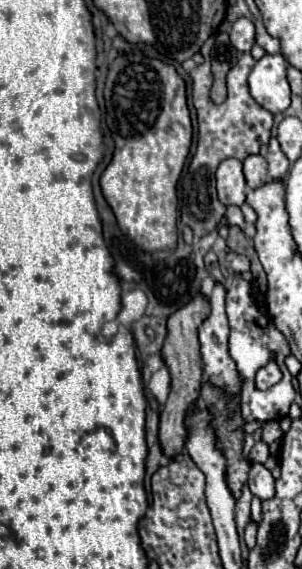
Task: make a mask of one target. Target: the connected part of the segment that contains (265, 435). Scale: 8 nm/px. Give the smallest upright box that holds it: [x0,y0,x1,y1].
[262,421,284,443]

